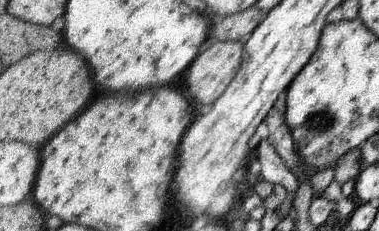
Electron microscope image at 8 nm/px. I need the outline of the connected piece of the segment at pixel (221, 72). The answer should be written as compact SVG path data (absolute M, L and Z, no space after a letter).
M222 41L208 45L190 65L188 86L190 94L200 104L213 104L232 84L243 62L240 41Z

